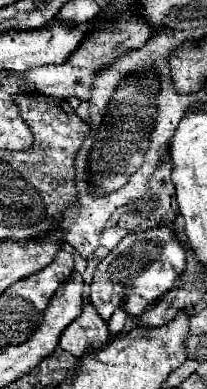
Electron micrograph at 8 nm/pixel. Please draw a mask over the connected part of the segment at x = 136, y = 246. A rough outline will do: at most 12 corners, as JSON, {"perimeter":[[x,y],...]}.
{"perimeter":[[170,228],[132,232],[96,266],[90,302],[140,316],[180,282]]}

